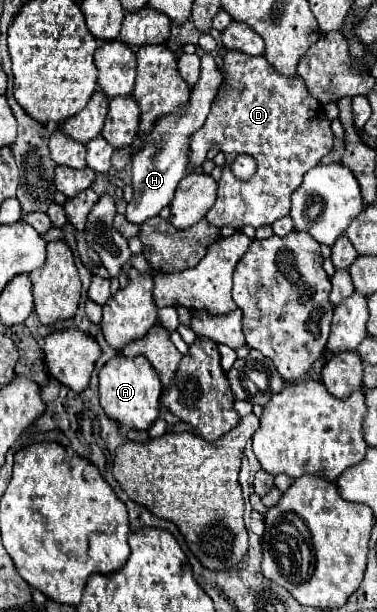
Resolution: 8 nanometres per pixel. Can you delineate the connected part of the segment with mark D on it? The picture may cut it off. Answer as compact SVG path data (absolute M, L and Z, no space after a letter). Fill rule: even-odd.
M226 52L222 68L224 68L224 82L212 104L212 112L210 112L204 128L192 136L190 170L187 175L193 172L192 168L199 167L203 163L204 148L208 150L212 146L218 146L226 154L226 162L222 166L222 178L218 182L216 204L208 210L205 218L218 228L222 228L222 226L228 226L234 230L242 230L244 226L260 228L266 224L274 224L278 218L282 218L290 212L290 194L300 186L302 176L310 168L320 164L322 156L326 156L332 150L334 134L330 130L330 120L326 118L320 102L310 96L310 92L300 76L284 78L266 62L264 56L248 56L242 52ZM238 154L252 154L258 162L256 176L250 182L240 182L240 180L232 178L230 162Z

